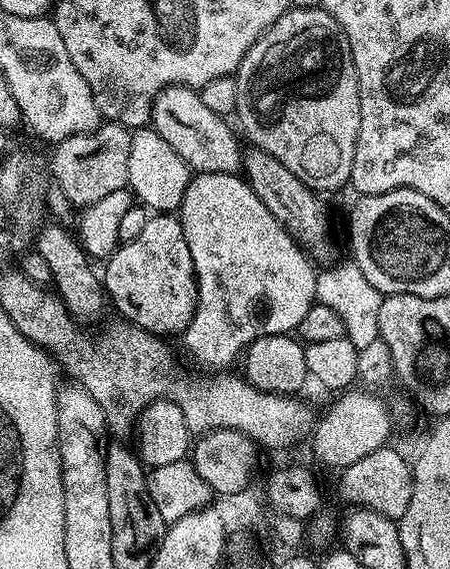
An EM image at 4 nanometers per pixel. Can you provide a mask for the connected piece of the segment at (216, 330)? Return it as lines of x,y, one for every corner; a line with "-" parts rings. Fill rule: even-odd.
195,173
187,184
177,216
185,231
185,243
189,243
195,280
199,282
195,314
181,341
187,344
188,351
197,360
215,365
211,367
227,367
258,337
298,330
309,307
316,304
317,269
311,266
300,242
295,241
285,226
269,213
269,208
261,203
248,180
235,173

